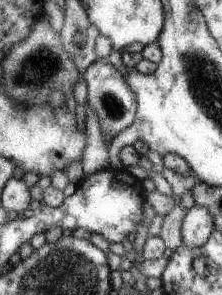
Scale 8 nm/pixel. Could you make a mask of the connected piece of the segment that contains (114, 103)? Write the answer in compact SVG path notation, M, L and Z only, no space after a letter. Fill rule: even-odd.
M97 59L83 71L83 79L87 83L89 105L95 111L97 121L107 135L115 137L121 131L125 131L129 125L133 125L137 109L136 97L131 91L131 86L125 81L125 76L117 67L108 59Z

